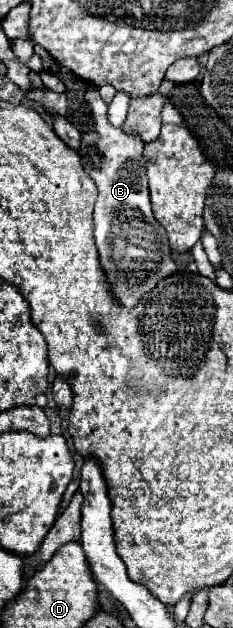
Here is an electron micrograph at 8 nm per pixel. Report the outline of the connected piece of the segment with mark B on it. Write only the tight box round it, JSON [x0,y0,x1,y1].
[78,87,180,307]

